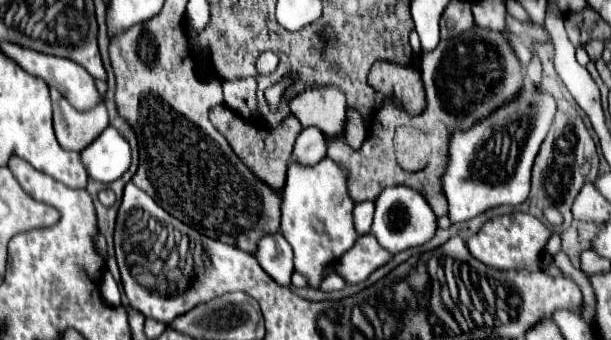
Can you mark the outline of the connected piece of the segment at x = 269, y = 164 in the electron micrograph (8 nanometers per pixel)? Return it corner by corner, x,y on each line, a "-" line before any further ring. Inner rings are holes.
220,104
220,106
210,108
210,122
214,124
216,130
220,130
222,136
226,136
228,144
238,154
238,158
260,180
270,184
270,188
274,188
276,192
282,192
284,182
286,182
286,168
288,168
290,158
292,158
292,148
294,148
294,142
296,142
298,134
302,132
300,120
296,120
294,116
288,116
276,128
258,128
254,124
248,124
246,120
240,120
240,116
234,116
234,112
230,108

